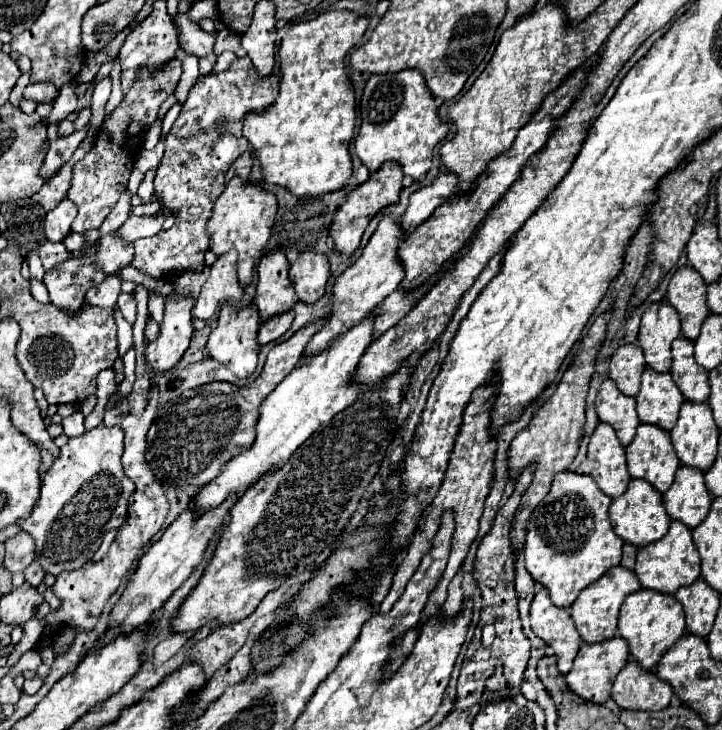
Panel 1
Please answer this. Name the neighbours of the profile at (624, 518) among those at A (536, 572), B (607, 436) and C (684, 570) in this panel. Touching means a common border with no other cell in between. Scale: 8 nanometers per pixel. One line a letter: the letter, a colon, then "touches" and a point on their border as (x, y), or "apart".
A: touches (611, 524)
B: touches (624, 491)
C: touches (659, 538)

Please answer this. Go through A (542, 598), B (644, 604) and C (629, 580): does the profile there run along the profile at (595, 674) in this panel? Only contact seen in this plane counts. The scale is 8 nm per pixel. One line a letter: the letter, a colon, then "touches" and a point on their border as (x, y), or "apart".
A: touches (575, 658)
B: touches (627, 644)
C: touches (599, 642)

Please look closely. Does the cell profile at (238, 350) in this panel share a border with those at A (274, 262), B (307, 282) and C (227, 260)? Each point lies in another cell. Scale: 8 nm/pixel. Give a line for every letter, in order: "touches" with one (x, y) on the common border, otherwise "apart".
A: touches (257, 311)
B: apart
C: touches (227, 302)

